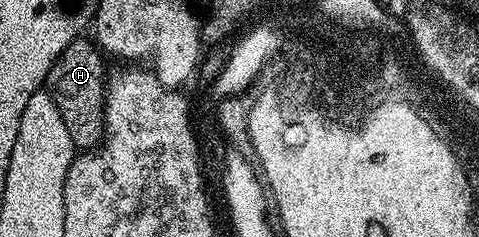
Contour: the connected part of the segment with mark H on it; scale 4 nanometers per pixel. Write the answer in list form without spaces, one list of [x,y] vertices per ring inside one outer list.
[[[82,35],[65,48],[63,55],[59,55],[51,67],[47,82],[74,146],[81,151],[89,151],[100,145],[105,135],[106,58],[102,50],[87,38]]]

